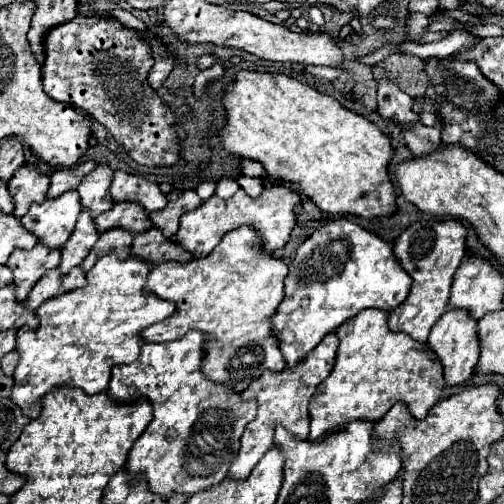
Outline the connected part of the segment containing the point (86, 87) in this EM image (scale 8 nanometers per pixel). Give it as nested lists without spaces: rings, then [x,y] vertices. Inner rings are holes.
[[[76,16],[46,36],[42,82],[52,100],[78,108],[100,122],[138,164],[176,166],[182,160],[176,116],[146,82],[152,64],[154,56],[146,40],[116,18]]]

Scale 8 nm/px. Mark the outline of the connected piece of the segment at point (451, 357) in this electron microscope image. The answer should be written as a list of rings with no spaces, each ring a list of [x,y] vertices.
[[[456,310],[446,312],[434,324],[430,338],[428,338],[428,346],[432,352],[436,352],[436,358],[444,366],[444,386],[446,388],[466,382],[470,378],[470,374],[474,372],[474,368],[478,364],[478,356],[480,356],[480,342],[476,336],[476,320],[472,320],[468,316],[468,312],[464,312],[464,314],[456,312]]]

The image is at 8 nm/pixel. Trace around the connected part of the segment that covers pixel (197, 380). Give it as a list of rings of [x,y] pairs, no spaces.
[[[188,332],[186,336],[172,342],[144,344],[140,348],[138,360],[134,360],[132,364],[116,366],[112,370],[112,380],[108,384],[108,396],[118,404],[132,404],[140,398],[152,404],[154,418],[140,436],[140,440],[136,440],[134,448],[130,450],[126,468],[130,476],[144,478],[148,482],[148,488],[154,494],[162,496],[164,500],[170,500],[172,494],[192,496],[220,484],[230,470],[230,462],[236,458],[240,450],[240,438],[246,424],[256,416],[254,400],[244,402],[240,394],[210,382],[202,374],[200,370],[200,360],[204,354],[202,342],[204,342],[202,332]]]

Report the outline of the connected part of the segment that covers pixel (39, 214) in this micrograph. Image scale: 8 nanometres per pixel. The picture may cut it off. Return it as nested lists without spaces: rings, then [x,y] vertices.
[[[72,190],[54,200],[48,198],[42,204],[32,204],[20,222],[38,238],[40,244],[48,248],[62,248],[72,234],[80,210],[80,198],[76,196],[76,190]]]

